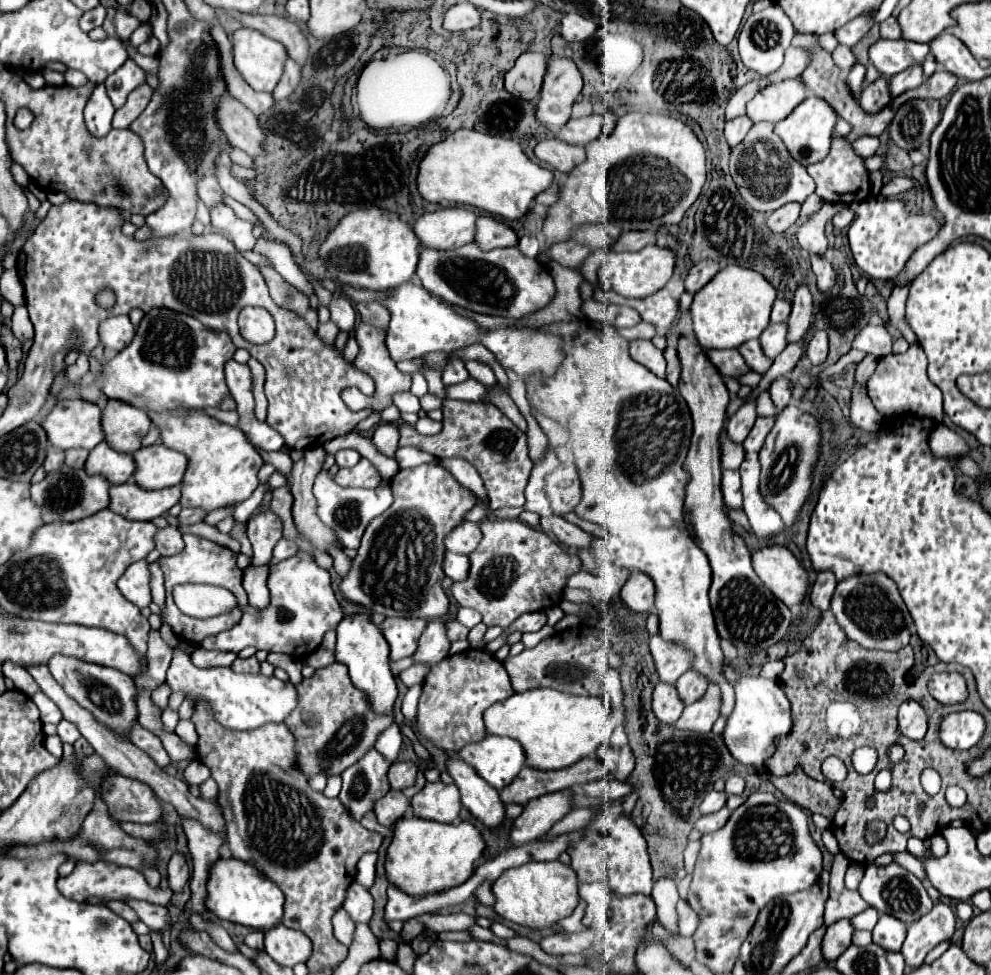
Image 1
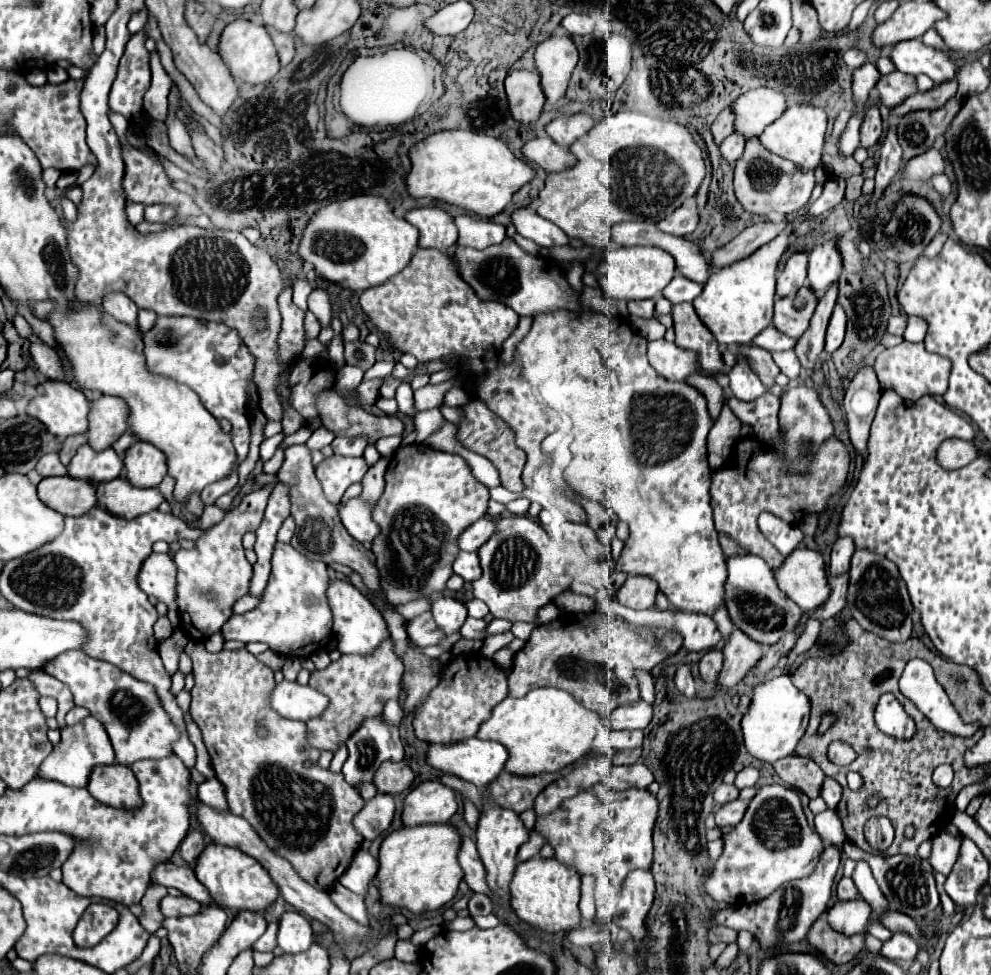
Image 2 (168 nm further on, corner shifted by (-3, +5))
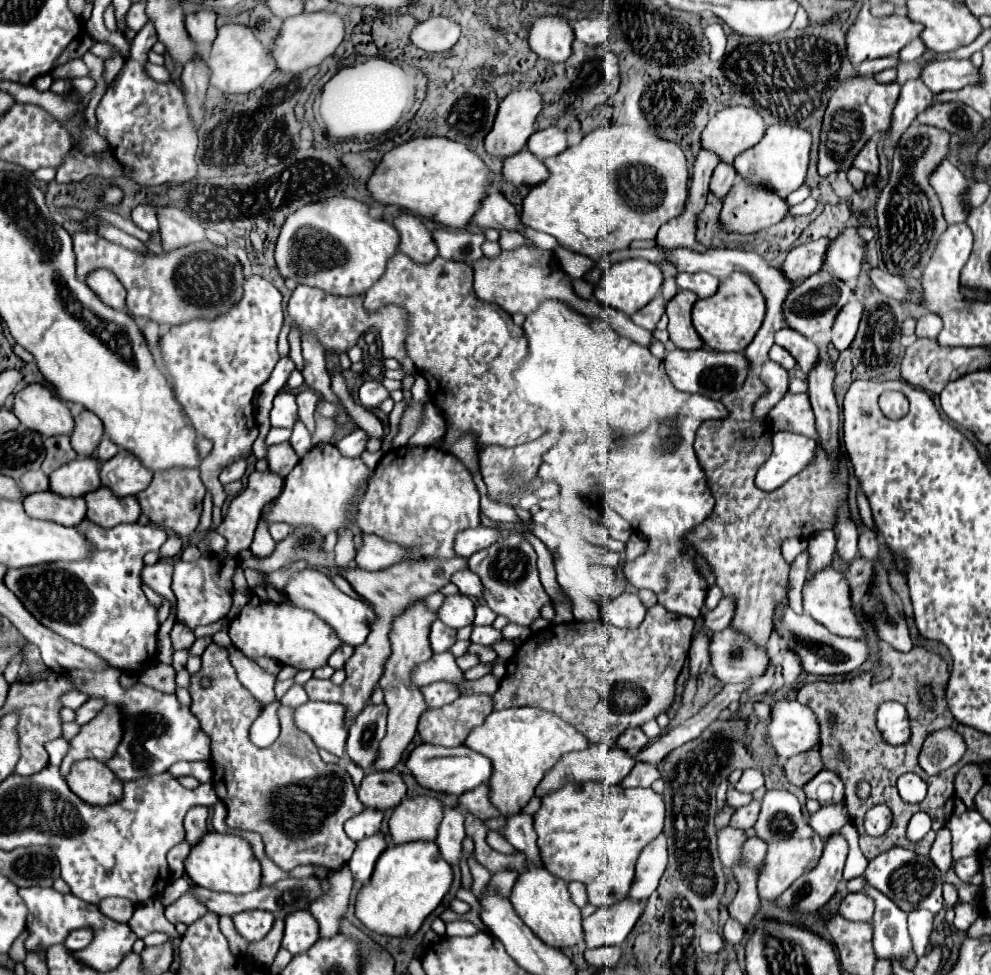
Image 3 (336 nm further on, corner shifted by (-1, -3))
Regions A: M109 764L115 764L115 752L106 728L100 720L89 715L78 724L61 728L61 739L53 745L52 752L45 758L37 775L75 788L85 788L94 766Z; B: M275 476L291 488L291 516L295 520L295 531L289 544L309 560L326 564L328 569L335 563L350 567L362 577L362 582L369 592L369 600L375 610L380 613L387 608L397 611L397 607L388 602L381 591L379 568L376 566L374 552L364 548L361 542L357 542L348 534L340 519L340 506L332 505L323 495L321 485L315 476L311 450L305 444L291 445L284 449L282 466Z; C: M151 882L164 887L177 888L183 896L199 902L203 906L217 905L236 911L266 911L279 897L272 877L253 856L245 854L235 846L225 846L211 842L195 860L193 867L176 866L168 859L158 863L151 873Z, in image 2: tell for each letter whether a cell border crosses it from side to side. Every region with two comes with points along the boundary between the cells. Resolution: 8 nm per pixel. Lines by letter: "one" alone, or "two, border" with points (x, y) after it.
A: one
B: one
C: two, border (193, 867), (195, 877), (209, 892), (215, 904)

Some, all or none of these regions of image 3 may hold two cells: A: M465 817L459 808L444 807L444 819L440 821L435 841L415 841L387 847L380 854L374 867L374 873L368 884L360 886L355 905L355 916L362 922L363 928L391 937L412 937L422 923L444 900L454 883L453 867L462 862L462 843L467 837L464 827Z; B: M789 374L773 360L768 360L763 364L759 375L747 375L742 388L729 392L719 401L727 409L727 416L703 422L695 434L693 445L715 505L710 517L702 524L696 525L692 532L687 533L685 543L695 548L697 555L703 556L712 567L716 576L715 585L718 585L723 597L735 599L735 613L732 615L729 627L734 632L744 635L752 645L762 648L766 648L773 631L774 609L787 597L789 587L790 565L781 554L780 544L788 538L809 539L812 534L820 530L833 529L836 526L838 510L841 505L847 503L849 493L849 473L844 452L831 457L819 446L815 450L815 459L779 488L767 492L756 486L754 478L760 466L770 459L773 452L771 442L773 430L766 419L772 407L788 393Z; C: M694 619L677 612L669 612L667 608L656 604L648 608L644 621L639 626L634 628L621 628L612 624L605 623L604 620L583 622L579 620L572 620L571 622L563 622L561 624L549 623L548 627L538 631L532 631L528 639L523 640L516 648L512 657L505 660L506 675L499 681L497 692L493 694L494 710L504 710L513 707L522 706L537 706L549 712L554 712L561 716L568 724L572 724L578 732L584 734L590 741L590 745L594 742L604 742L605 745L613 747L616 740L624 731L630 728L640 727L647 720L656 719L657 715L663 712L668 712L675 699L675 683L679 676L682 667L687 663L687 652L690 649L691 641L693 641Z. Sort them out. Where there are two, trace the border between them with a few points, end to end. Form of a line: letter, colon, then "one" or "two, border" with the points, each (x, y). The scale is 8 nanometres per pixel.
A: two, border (435, 841), (439, 854), (452, 867)
B: two, border (759, 375), (758, 379), (765, 389), (754, 401), (751, 415), (754, 420), (765, 420)
C: one

